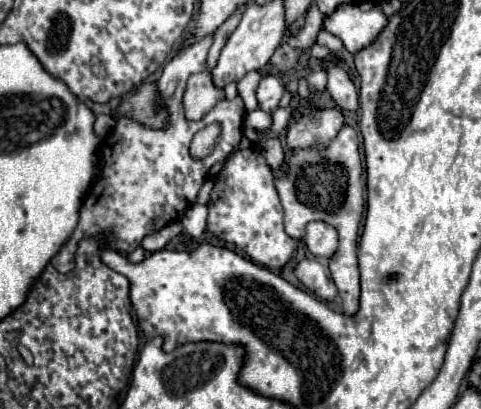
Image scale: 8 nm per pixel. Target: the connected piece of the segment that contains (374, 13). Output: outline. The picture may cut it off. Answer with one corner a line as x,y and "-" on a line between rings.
341,5
333,15
325,19
325,29
337,35
349,53
369,47
373,39
385,29
387,17
379,5
373,5
369,11
361,11
359,5

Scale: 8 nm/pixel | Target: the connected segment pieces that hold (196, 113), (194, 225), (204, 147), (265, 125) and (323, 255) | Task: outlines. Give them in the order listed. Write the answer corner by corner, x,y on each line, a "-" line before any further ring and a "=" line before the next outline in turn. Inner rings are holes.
209,71
203,73
195,73
189,77
187,81
187,89
183,95
183,111
185,111
185,119
189,121
199,121
205,113
209,113
213,109
213,105
217,101
221,101
225,97
223,89
217,89
211,81
=
195,203
189,207
189,211
185,211
181,223
191,237
201,237
203,231
207,229
207,215
209,215
209,207
=
209,125
209,127
201,129
201,131
193,137
191,155
197,157
197,159
209,155
209,151
213,149
213,145
217,143
217,137
219,137
219,125
=
261,109
249,111
245,115
245,127
253,127
257,131
265,131
265,129
269,129
269,125
271,125
271,115
261,111
=
323,221
309,223
305,245
317,259
329,259
337,251
337,231

